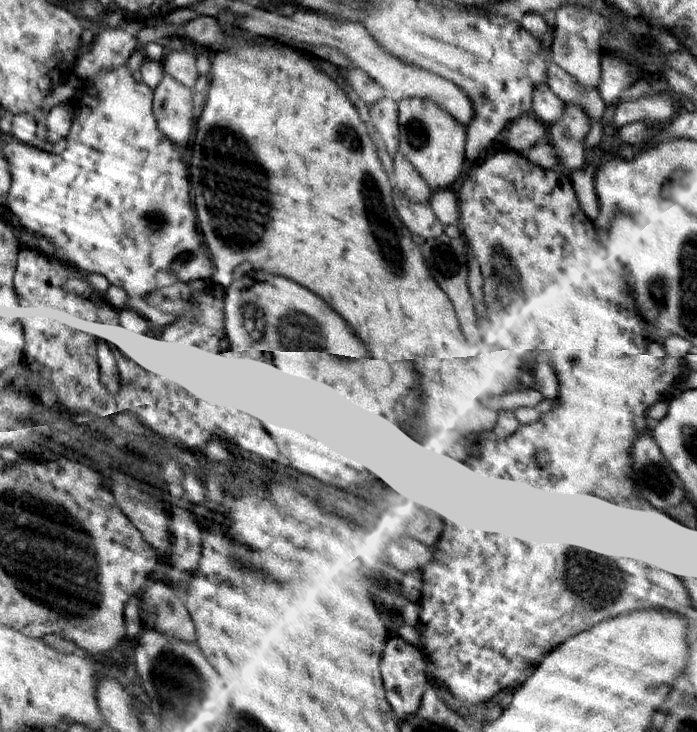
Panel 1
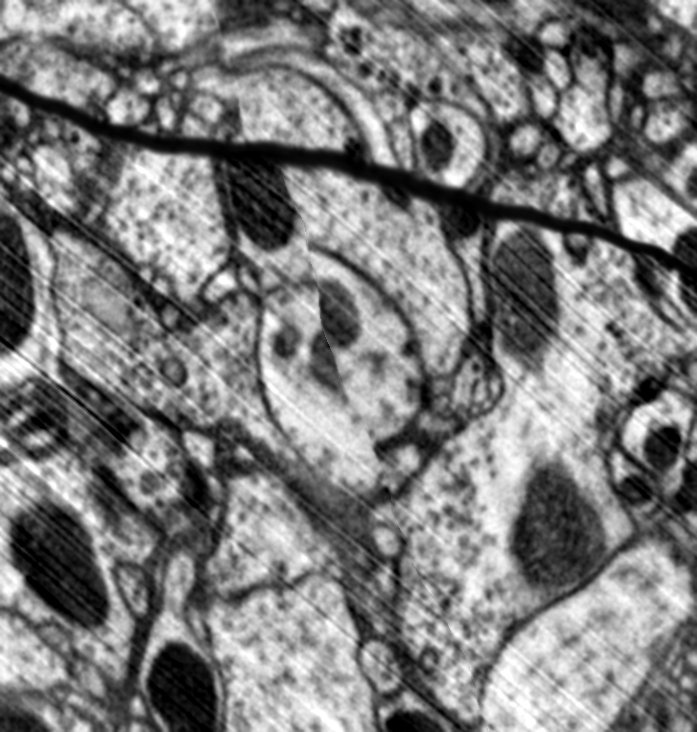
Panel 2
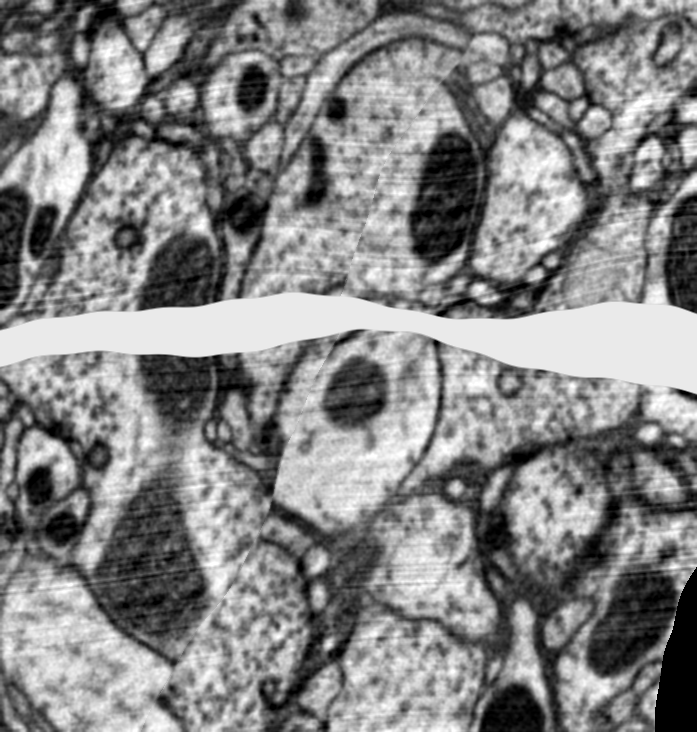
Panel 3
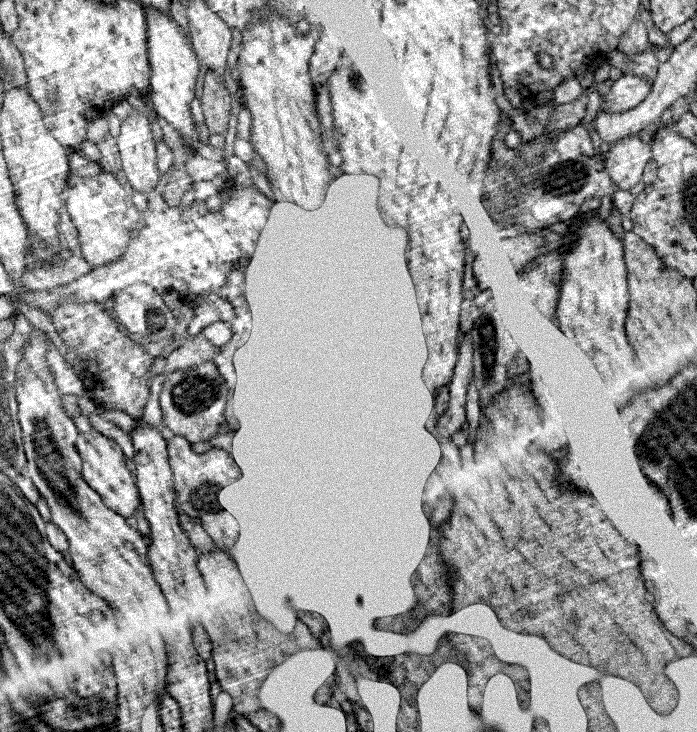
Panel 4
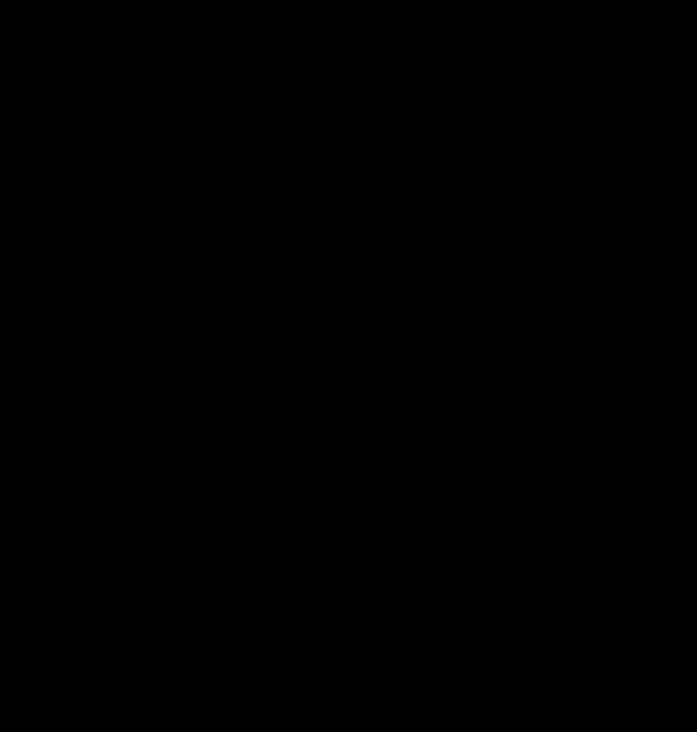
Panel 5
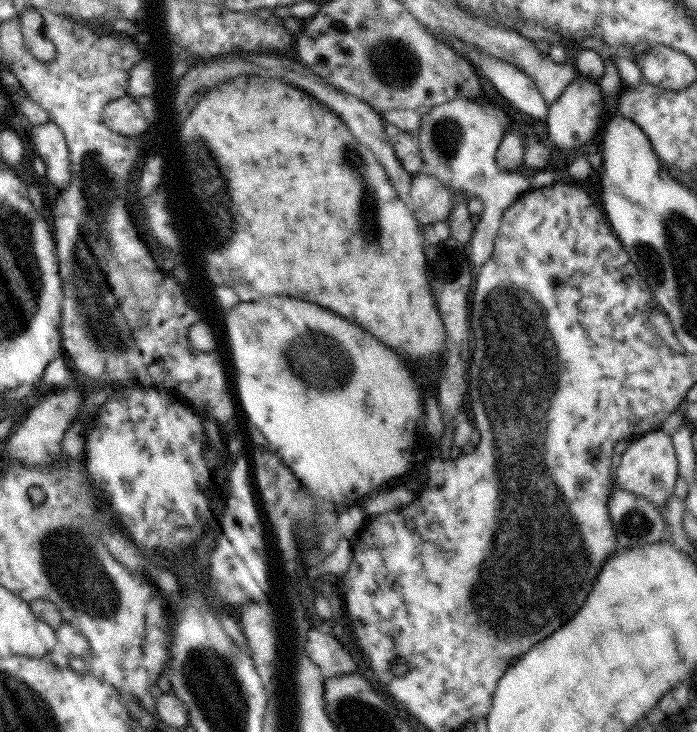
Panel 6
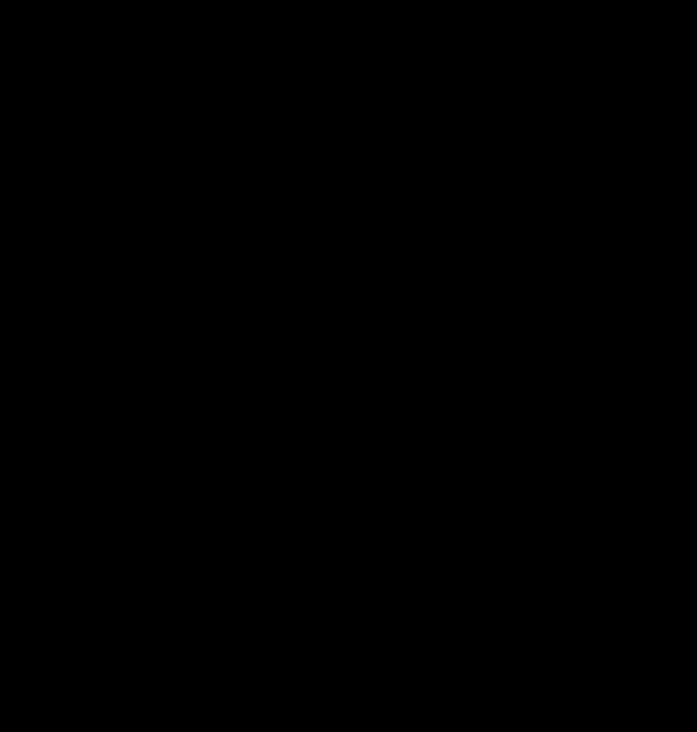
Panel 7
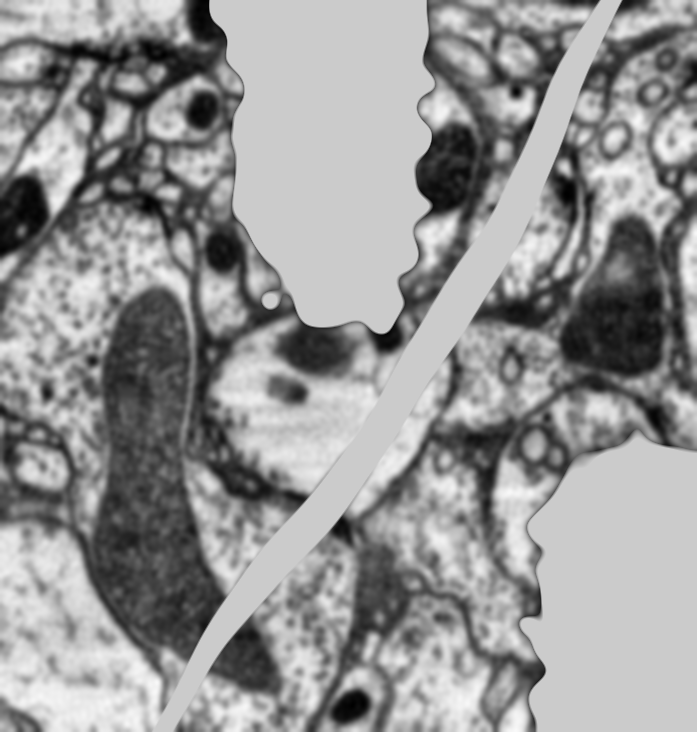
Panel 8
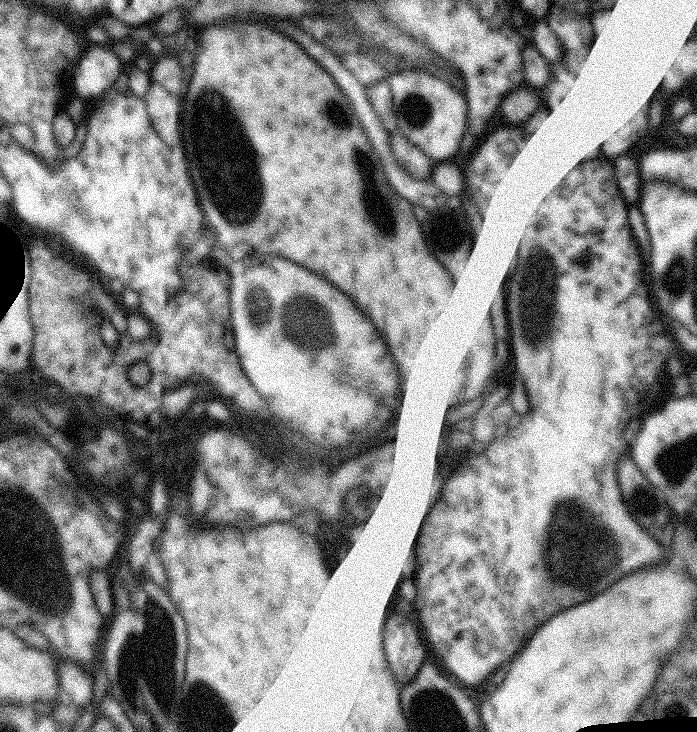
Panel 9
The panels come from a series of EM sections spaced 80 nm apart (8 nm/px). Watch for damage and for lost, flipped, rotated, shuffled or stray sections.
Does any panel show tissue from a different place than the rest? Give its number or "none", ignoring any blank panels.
4

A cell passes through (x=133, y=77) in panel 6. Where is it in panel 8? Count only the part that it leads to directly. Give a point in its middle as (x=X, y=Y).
(x=590, y=108)

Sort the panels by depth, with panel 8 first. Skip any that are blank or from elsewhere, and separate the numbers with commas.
8, 6, 3, 2, 9, 1

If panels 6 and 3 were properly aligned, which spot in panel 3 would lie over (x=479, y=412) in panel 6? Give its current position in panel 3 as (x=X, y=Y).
(x=211, y=413)

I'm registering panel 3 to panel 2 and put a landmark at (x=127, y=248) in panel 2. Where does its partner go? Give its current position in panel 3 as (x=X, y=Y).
(x=572, y=234)

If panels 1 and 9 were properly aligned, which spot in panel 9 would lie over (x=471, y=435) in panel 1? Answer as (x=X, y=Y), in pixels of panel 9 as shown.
(x=455, y=456)

